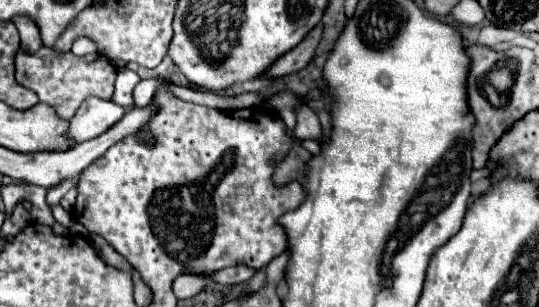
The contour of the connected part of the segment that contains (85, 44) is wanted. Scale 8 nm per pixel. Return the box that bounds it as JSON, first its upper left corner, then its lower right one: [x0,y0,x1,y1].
[72,36,98,56]

